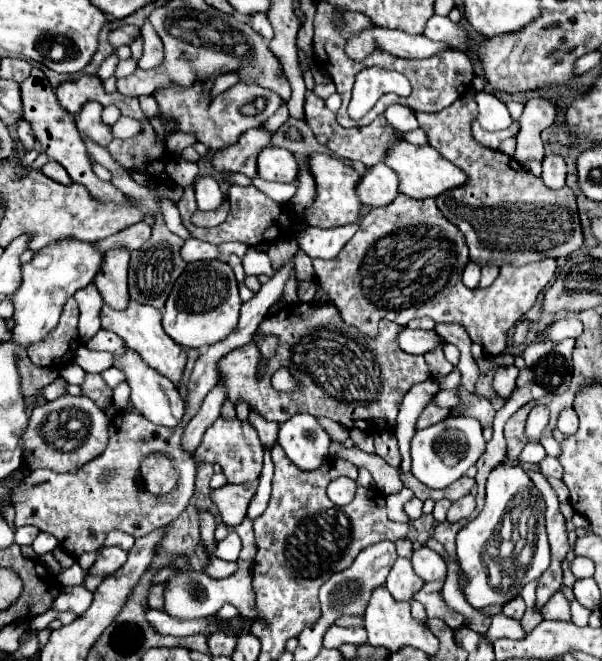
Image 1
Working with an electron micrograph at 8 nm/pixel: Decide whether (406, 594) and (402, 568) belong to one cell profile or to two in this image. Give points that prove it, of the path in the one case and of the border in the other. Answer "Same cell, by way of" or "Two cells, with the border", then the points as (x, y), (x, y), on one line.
Same cell, by way of (408, 580)

